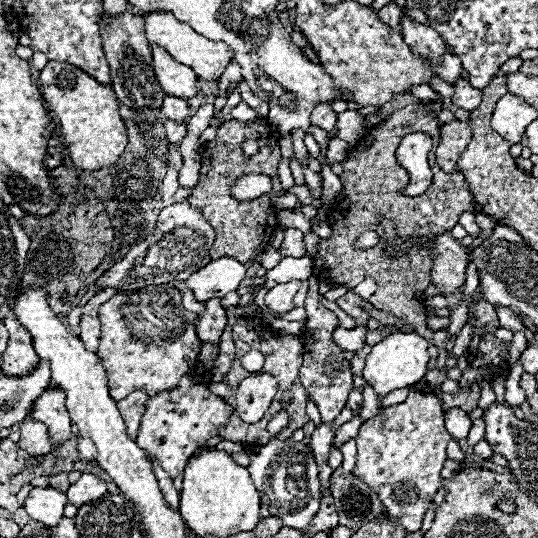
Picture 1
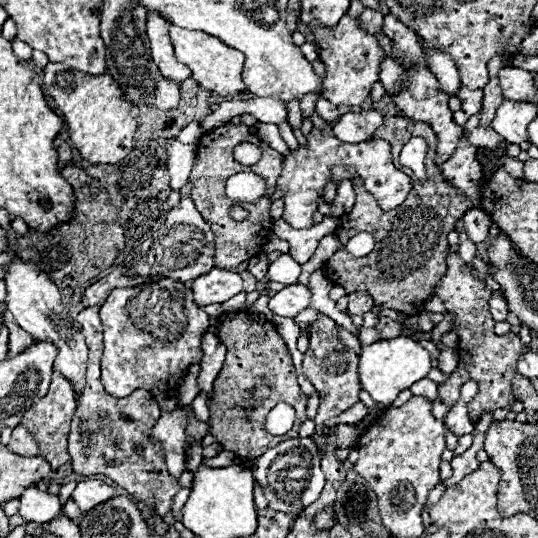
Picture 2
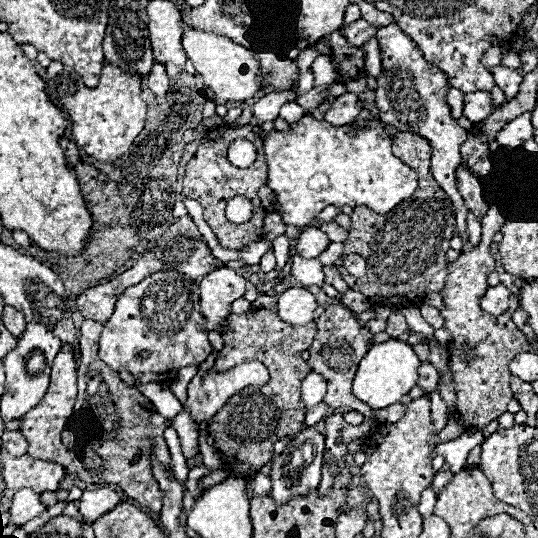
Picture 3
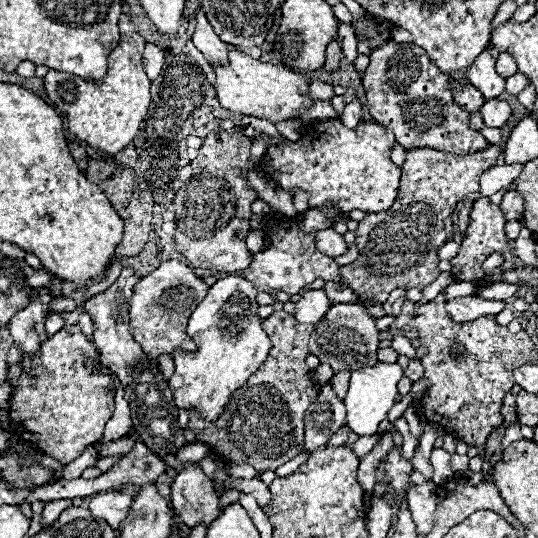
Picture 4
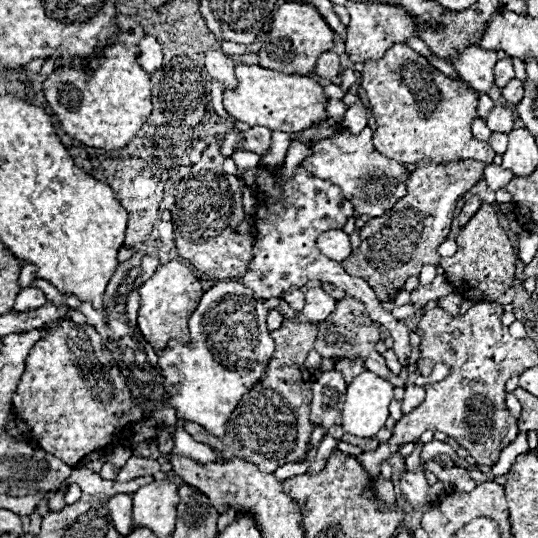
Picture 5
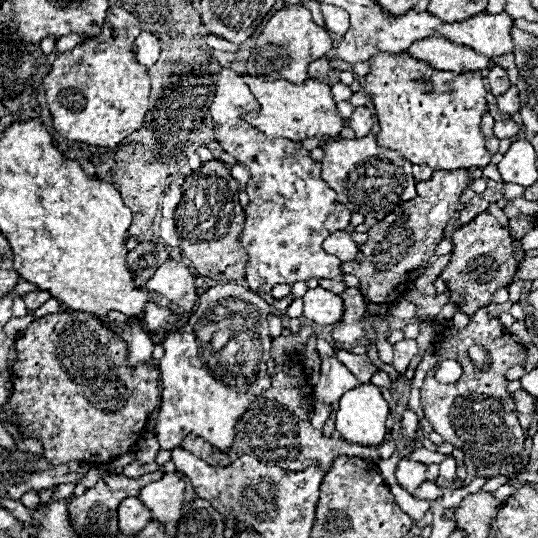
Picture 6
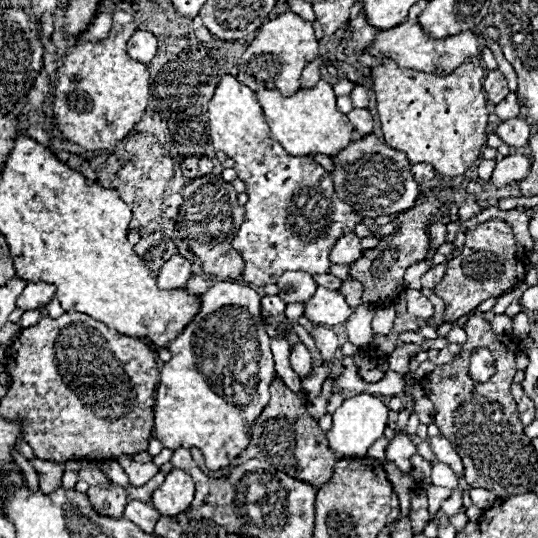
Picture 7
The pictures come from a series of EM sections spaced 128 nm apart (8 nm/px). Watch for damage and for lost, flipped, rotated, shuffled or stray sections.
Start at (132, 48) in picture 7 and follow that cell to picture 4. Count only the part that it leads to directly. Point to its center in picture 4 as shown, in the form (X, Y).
(154, 57)

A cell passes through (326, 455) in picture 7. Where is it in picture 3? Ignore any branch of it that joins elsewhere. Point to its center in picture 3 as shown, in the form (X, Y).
(246, 429)

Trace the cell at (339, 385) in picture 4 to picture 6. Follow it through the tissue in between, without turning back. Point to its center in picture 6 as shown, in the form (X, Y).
(362, 368)

